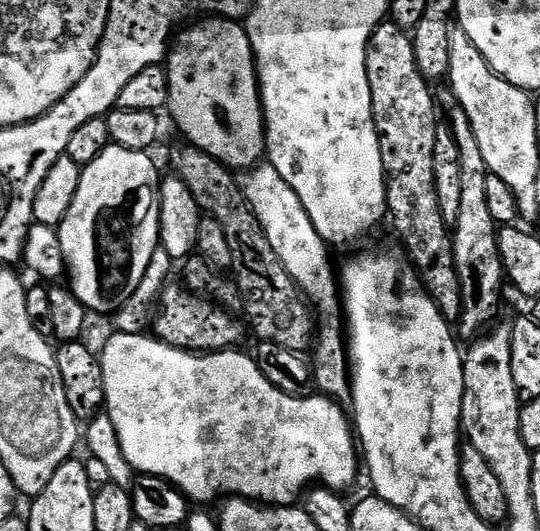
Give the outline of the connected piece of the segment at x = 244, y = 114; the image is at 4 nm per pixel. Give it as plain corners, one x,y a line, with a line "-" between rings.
208,16
175,35
171,43
166,69
170,96
166,107
176,126
189,138
195,149
214,156
223,166
243,172
265,157
264,105
260,103
260,81
256,78
256,57
250,48
247,29
239,21

